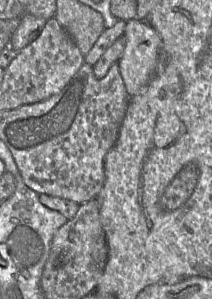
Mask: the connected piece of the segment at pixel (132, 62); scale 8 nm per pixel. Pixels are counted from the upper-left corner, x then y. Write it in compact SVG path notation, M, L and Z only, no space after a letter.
M145 21L126 22L125 48L118 60L120 73L130 96L139 94L153 78L162 59L162 40L158 32Z

